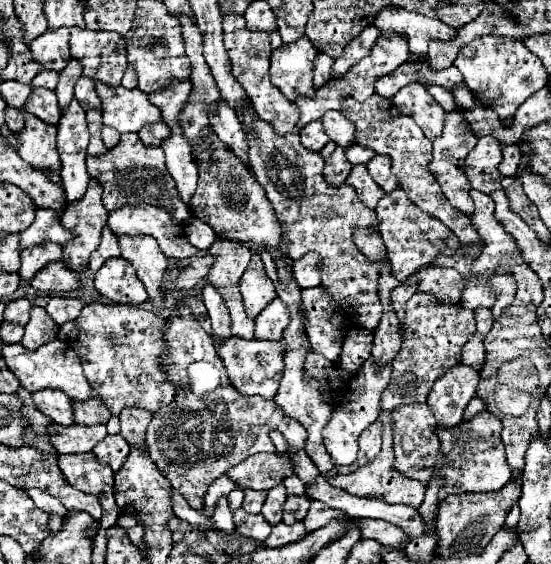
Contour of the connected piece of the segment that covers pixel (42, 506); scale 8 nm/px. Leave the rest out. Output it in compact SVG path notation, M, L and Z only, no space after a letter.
M31 488L27 490L29 498L35 502L35 506L47 514L61 514L61 516L67 516L67 508L53 496L49 496L47 492L41 492L37 488Z

